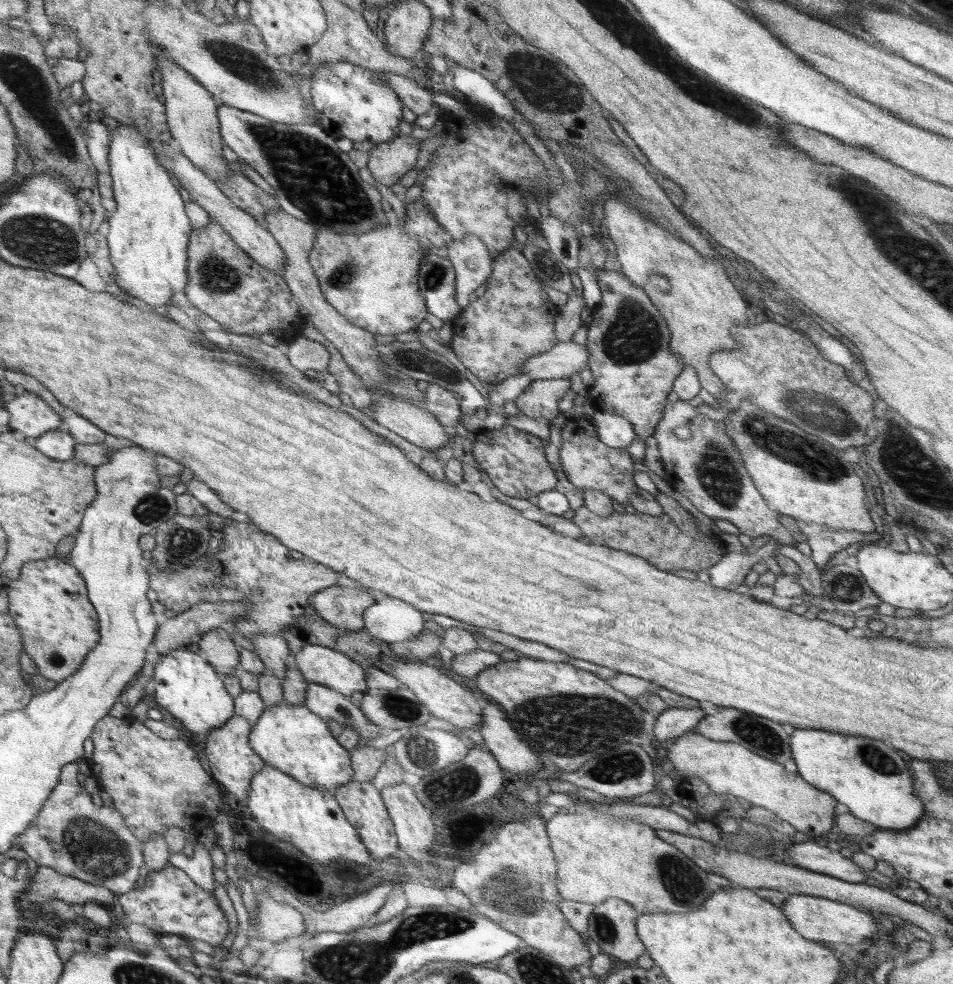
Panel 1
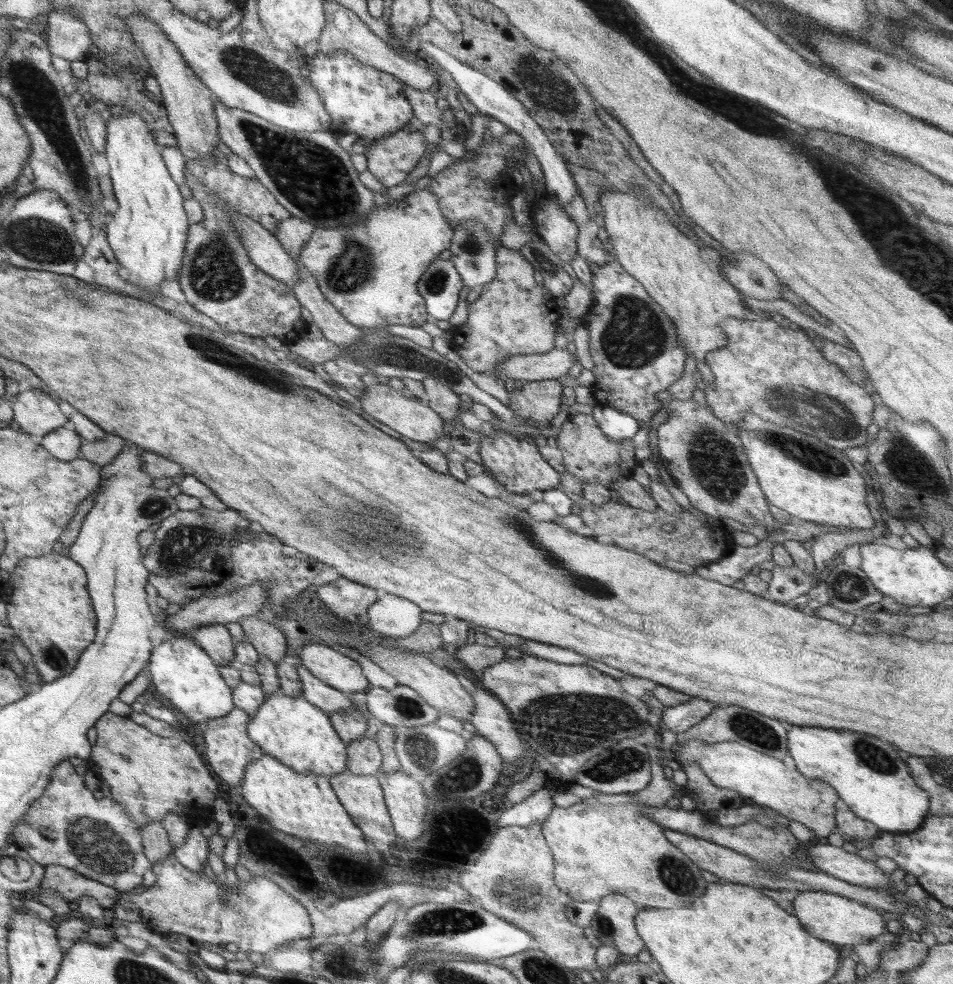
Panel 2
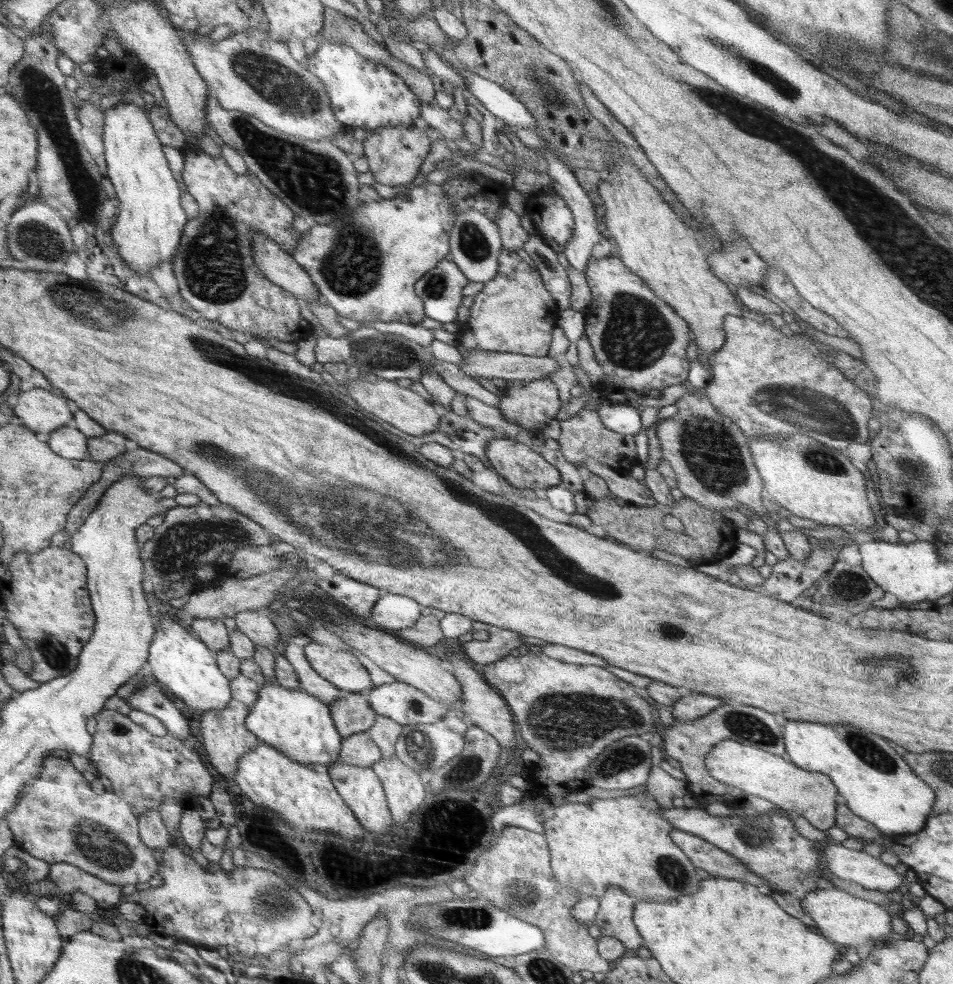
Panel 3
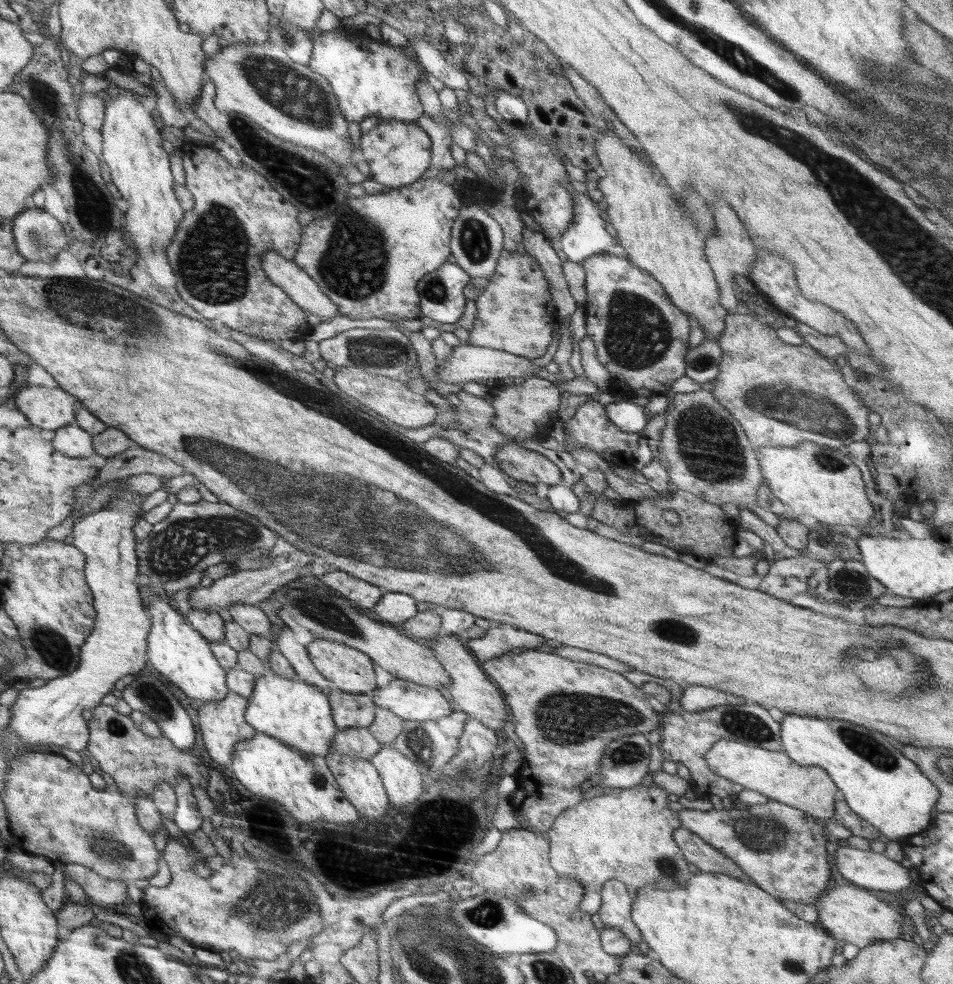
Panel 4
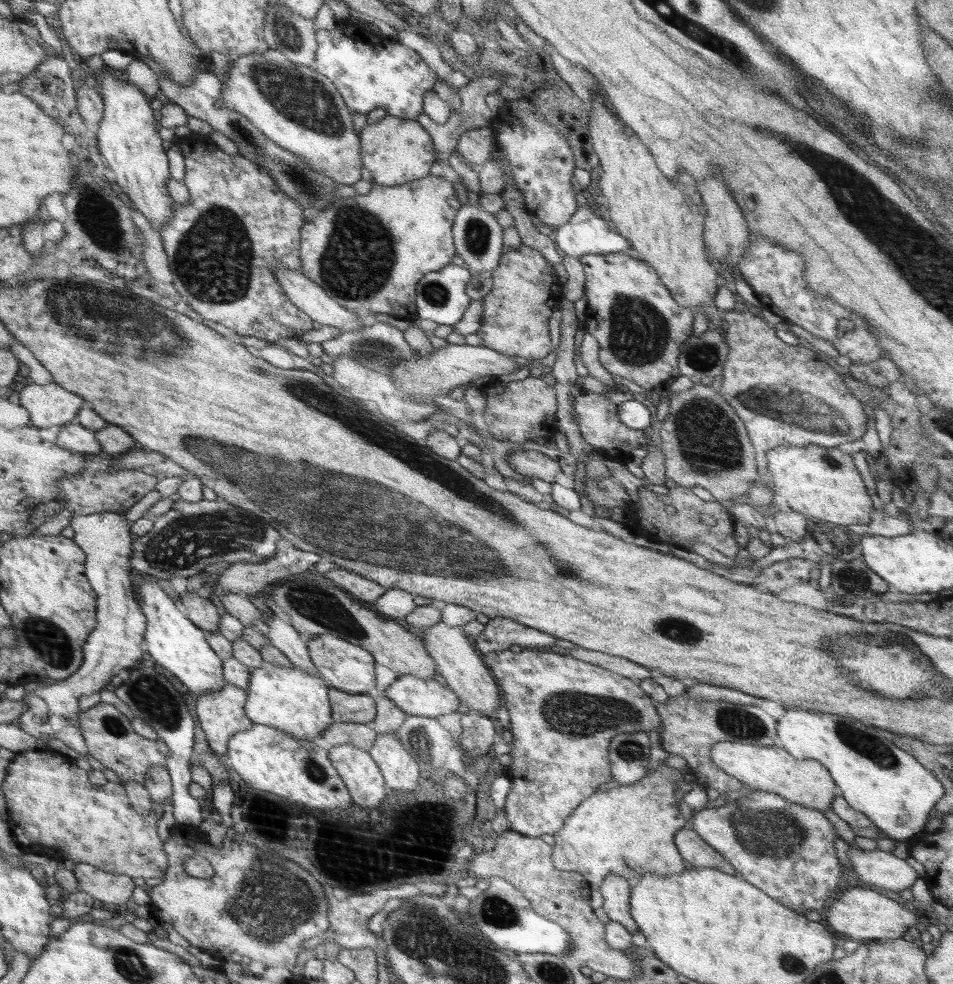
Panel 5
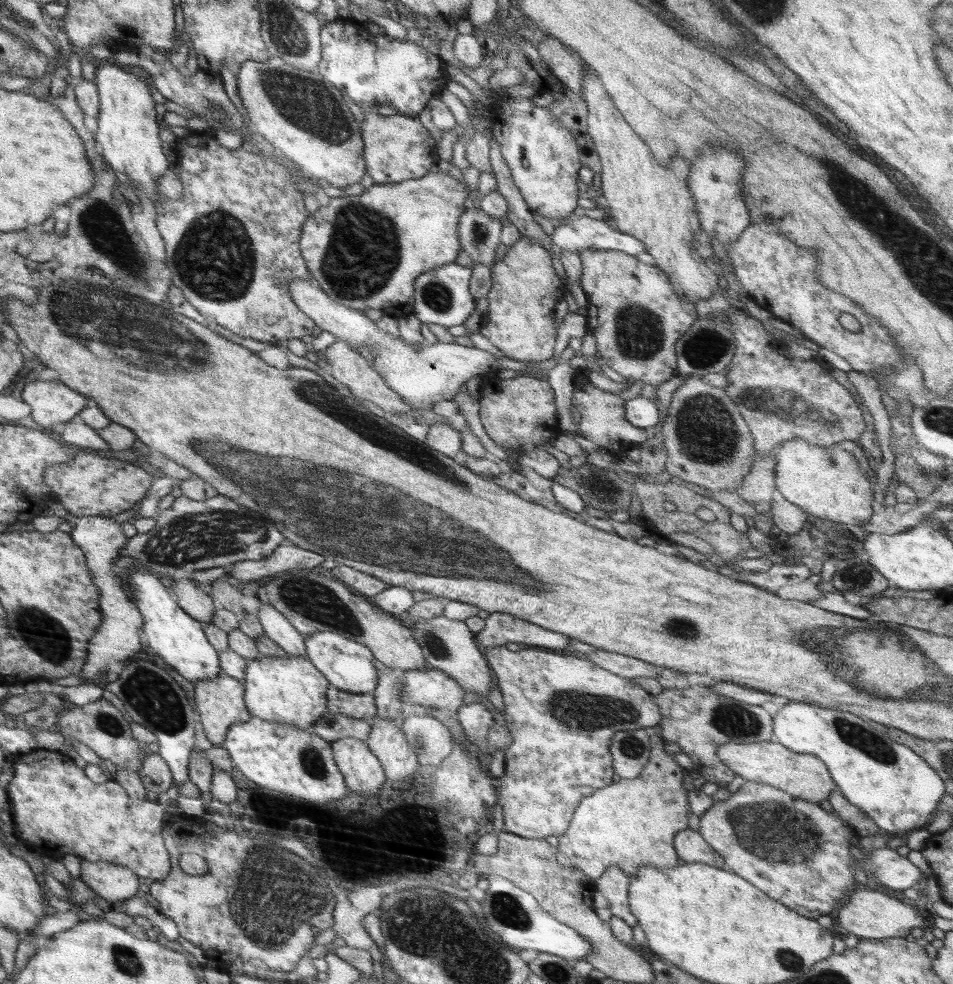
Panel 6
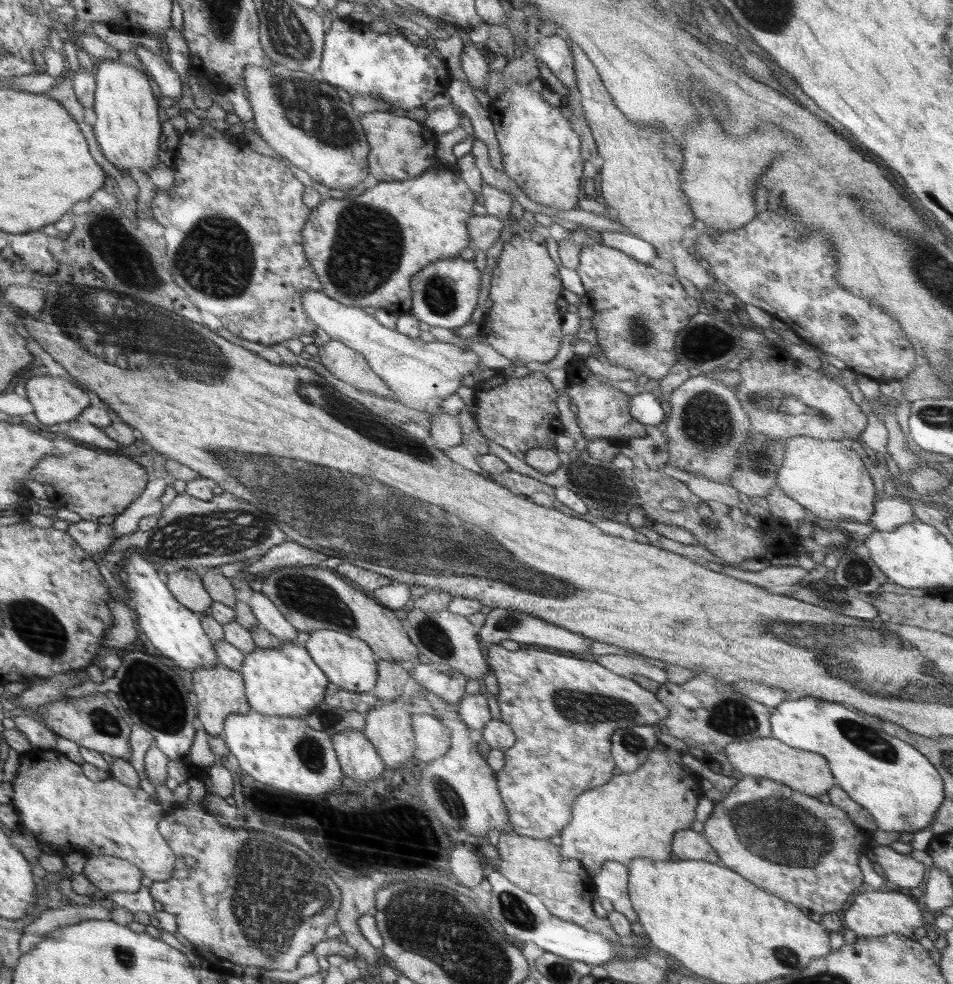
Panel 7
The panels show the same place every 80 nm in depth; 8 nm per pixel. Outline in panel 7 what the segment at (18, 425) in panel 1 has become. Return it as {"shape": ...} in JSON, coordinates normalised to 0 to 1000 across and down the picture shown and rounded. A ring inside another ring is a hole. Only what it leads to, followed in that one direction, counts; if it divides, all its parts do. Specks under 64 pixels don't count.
{"shape":[[[31,384],[26,394],[28,407],[34,410],[38,425],[50,433],[83,425],[92,414],[95,414],[90,396],[84,396],[80,388],[67,384]]]}

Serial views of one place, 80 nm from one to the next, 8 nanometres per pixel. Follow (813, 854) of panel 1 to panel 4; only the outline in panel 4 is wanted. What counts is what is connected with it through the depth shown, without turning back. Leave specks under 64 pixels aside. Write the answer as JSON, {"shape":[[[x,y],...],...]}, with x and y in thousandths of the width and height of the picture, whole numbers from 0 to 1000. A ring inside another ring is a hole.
{"shape":[[[886,858],[873,870],[873,880],[877,881],[877,884],[881,886],[884,894],[889,897],[896,897],[902,902],[909,902],[909,904],[915,904],[916,907],[934,905],[935,908],[946,908],[957,897],[955,884],[946,881],[944,876],[930,872],[927,867],[909,866]]]}

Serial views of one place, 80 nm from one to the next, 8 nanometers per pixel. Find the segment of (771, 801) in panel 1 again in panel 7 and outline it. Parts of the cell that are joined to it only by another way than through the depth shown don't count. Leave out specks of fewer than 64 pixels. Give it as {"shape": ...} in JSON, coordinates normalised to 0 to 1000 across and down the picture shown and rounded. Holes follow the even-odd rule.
{"shape":[[[810,748],[785,754],[764,755],[760,763],[763,774],[780,788],[801,789],[854,811],[867,807],[871,801],[878,799],[865,768],[857,764],[831,760]]]}

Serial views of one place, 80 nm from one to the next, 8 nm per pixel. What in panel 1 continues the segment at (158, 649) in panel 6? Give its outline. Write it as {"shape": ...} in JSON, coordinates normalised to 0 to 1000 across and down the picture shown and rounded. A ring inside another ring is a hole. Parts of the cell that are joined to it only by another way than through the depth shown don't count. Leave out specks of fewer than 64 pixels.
{"shape":[[[195,657],[184,659],[167,668],[161,681],[157,702],[168,720],[187,730],[196,744],[204,746],[218,746],[233,739],[247,727],[247,710],[238,702],[233,687],[226,682],[214,664],[199,663]]]}

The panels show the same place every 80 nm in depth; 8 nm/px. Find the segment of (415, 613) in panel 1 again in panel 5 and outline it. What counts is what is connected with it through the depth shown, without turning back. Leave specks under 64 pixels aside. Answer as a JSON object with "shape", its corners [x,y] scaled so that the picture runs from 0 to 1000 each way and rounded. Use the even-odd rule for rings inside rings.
{"shape":[[[419,598],[407,599],[399,608],[396,608],[387,616],[388,618],[405,629],[413,631],[417,628],[424,628],[434,621],[435,605]]]}

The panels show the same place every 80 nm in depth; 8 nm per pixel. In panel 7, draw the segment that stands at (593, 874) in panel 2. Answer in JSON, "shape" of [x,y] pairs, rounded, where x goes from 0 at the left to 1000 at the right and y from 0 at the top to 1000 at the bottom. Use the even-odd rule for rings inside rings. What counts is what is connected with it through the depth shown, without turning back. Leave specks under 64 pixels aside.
{"shape":[[[690,754],[678,774],[665,785],[644,788],[636,797],[605,809],[600,819],[600,832],[587,849],[590,853],[588,871],[608,874],[614,883],[625,888],[637,874],[646,874],[658,882],[661,881],[663,873],[667,872],[704,874],[707,848],[725,841],[725,837],[730,833],[732,813],[740,809],[736,797],[738,791],[716,775],[717,766],[717,763],[704,762]]]}

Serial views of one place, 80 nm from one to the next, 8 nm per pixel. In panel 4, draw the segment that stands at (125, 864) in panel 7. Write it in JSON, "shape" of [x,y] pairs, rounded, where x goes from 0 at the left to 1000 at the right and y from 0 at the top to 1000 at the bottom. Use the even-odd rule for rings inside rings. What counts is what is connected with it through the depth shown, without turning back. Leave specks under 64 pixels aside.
{"shape":[[[66,877],[67,891],[76,893],[86,902],[100,919],[115,921],[126,919],[134,914],[134,897],[128,894],[116,894],[86,878]]]}

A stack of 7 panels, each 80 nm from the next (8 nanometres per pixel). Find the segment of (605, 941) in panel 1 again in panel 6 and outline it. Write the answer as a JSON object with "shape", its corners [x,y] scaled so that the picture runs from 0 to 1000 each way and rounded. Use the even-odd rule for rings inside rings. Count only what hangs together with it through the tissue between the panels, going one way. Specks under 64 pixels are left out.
{"shape":[[[639,880],[634,884],[634,888],[624,896],[626,907],[630,907],[638,916],[638,925],[665,942],[668,939],[667,931],[663,929],[660,922],[660,900],[661,893],[655,884],[647,880]]]}

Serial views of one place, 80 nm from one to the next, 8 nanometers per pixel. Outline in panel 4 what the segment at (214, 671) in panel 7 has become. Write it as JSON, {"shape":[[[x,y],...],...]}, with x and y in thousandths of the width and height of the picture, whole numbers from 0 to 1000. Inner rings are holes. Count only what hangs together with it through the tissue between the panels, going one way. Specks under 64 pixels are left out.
{"shape":[[[240,700],[240,705],[233,711],[214,714],[208,721],[209,743],[212,744],[214,758],[216,758],[221,773],[229,780],[238,782],[241,779],[249,756],[253,752],[262,752],[268,748],[268,740],[264,740],[264,737],[258,733],[258,724],[262,711],[242,703]]]}

